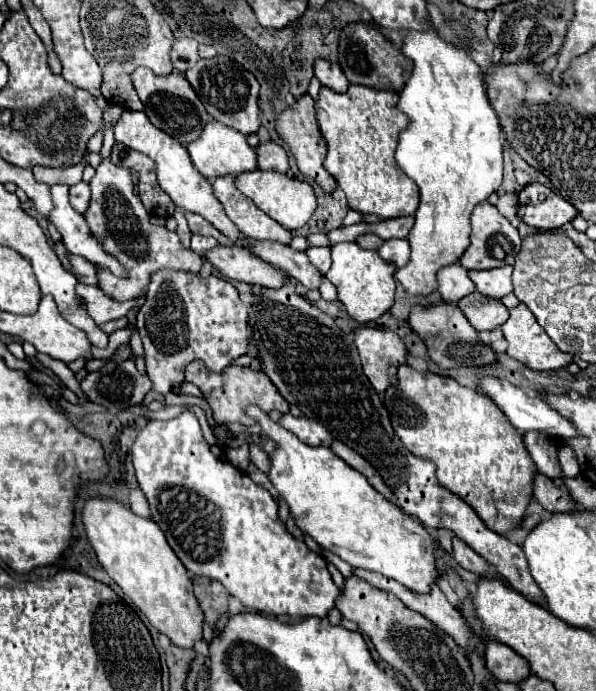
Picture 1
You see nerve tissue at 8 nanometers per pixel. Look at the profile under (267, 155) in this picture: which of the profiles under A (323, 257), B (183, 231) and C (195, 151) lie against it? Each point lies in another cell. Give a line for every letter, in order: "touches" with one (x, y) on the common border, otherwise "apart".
A: apart
B: apart
C: touches (257, 157)

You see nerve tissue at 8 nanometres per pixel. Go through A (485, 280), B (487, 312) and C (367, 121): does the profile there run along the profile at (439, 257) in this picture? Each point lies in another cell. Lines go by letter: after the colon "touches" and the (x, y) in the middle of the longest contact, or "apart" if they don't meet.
A: apart
B: apart
C: touches (395, 150)

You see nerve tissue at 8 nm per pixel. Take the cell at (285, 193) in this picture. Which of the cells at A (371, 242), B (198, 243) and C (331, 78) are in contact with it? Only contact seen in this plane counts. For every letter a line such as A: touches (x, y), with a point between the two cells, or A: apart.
A: apart
B: apart
C: apart

